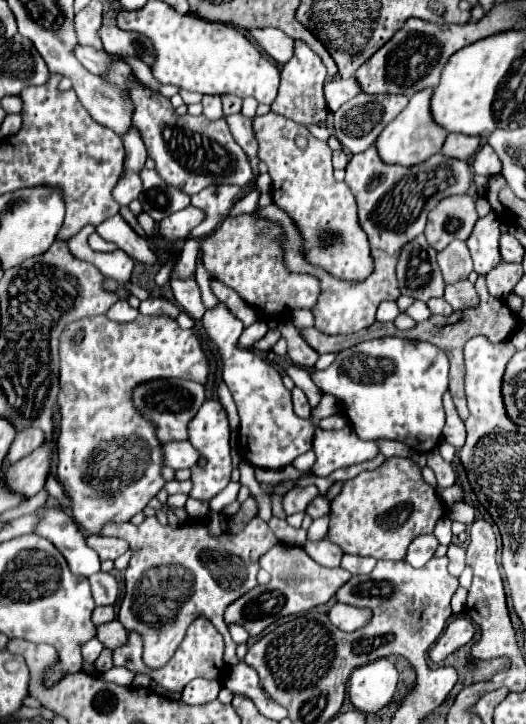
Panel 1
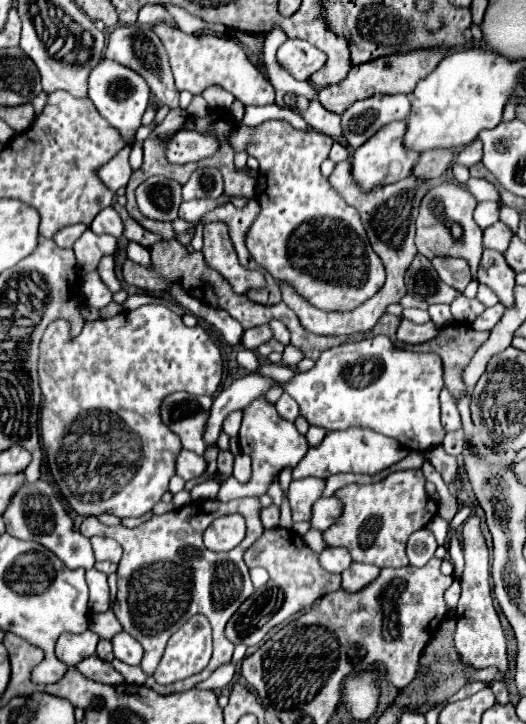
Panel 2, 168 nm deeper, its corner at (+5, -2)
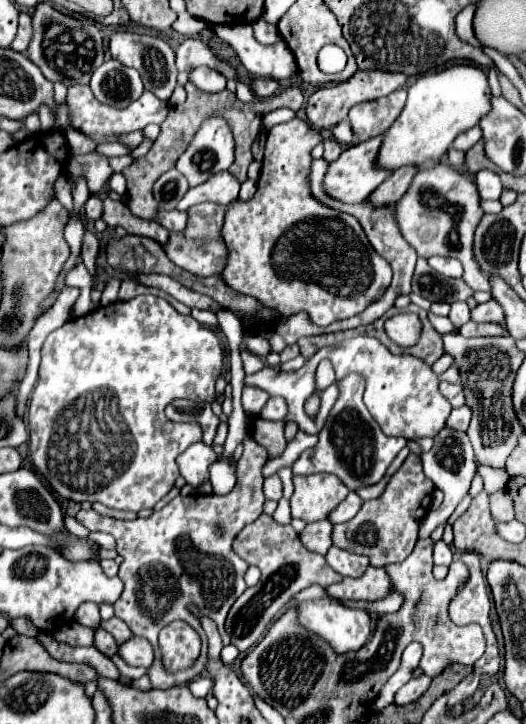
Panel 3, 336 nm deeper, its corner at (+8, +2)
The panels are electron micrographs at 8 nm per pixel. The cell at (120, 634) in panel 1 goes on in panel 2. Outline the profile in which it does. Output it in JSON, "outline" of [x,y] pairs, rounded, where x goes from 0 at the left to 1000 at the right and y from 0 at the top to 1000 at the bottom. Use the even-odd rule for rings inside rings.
{"outline":[[[228,873],[209,887],[213,887],[213,898],[221,909],[228,909],[240,917],[266,917],[274,898],[251,878],[243,878],[240,873]]]}

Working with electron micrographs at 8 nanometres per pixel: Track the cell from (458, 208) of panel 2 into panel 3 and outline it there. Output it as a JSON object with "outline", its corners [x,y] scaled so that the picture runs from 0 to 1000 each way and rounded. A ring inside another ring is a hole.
{"outline":[[[827,227],[819,232],[800,232],[770,271],[755,279],[747,301],[755,304],[759,320],[770,331],[793,345],[800,356],[819,354],[861,354],[880,362],[884,370],[884,390],[899,401],[918,401],[933,406],[930,384],[911,373],[907,362],[899,359],[899,320],[918,301],[914,273],[907,257],[895,246],[857,232],[857,227]]]}

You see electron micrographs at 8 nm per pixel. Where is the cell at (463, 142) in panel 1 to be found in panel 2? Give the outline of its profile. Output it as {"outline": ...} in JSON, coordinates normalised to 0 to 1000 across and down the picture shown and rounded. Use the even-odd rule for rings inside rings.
{"outline":[[[829,204],[821,210],[802,210],[783,240],[802,246],[802,249],[837,246],[856,232],[856,227],[863,224],[863,215],[867,215],[867,210],[852,210],[840,204]]]}

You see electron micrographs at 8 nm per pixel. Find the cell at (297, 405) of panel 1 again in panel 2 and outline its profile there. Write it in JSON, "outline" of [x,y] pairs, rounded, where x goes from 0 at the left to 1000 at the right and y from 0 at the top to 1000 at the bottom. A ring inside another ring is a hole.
{"outline":[[[536,544],[536,547],[532,547],[532,552],[525,555],[525,566],[529,566],[529,572],[532,572],[536,577],[555,580],[555,583],[570,575],[570,566],[567,566],[563,552],[555,552],[555,547],[548,547],[548,544]]]}

